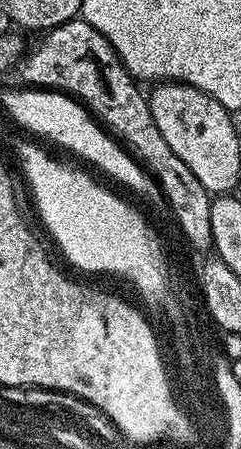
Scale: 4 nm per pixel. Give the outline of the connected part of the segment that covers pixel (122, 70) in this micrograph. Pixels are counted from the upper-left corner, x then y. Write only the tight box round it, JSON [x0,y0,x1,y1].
[21,17,212,252]

